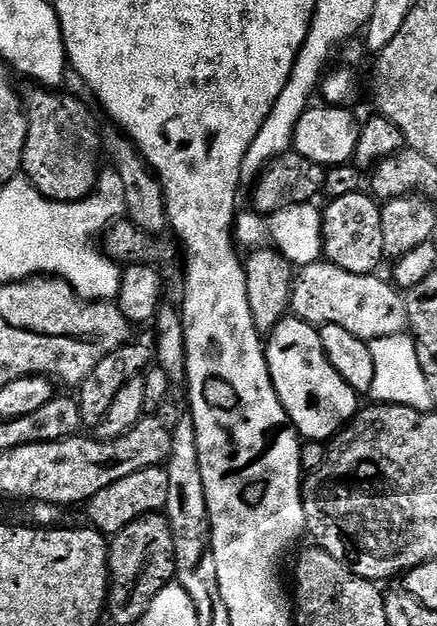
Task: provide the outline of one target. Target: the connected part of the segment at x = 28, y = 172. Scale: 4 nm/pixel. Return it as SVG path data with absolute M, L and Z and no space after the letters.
M31 88L28 94L25 94L25 109L27 112L27 143L25 144L25 152L23 153L23 169L22 173L29 179L40 192L50 200L50 202L80 202L82 198L89 198L92 194L96 193L97 183L101 177L101 170L98 170L95 165L99 162L99 154L104 153L105 138L101 133L99 135L99 122L95 119L95 114L82 102L79 98L74 98L71 94L59 94L63 92L56 92L51 88Z

